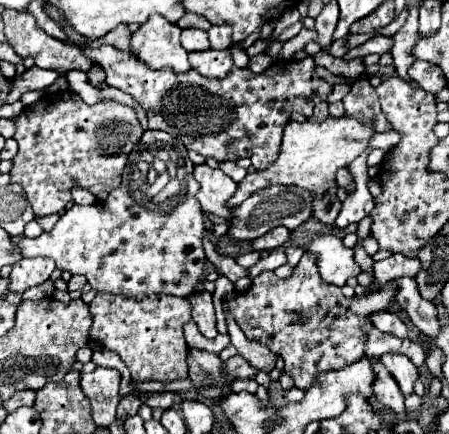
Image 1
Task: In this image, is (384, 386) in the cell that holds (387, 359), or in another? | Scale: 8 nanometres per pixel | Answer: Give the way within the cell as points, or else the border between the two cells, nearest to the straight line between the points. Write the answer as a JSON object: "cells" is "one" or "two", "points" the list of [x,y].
{"cells":"two","points":[[380,362],[394,377],[405,397]]}

